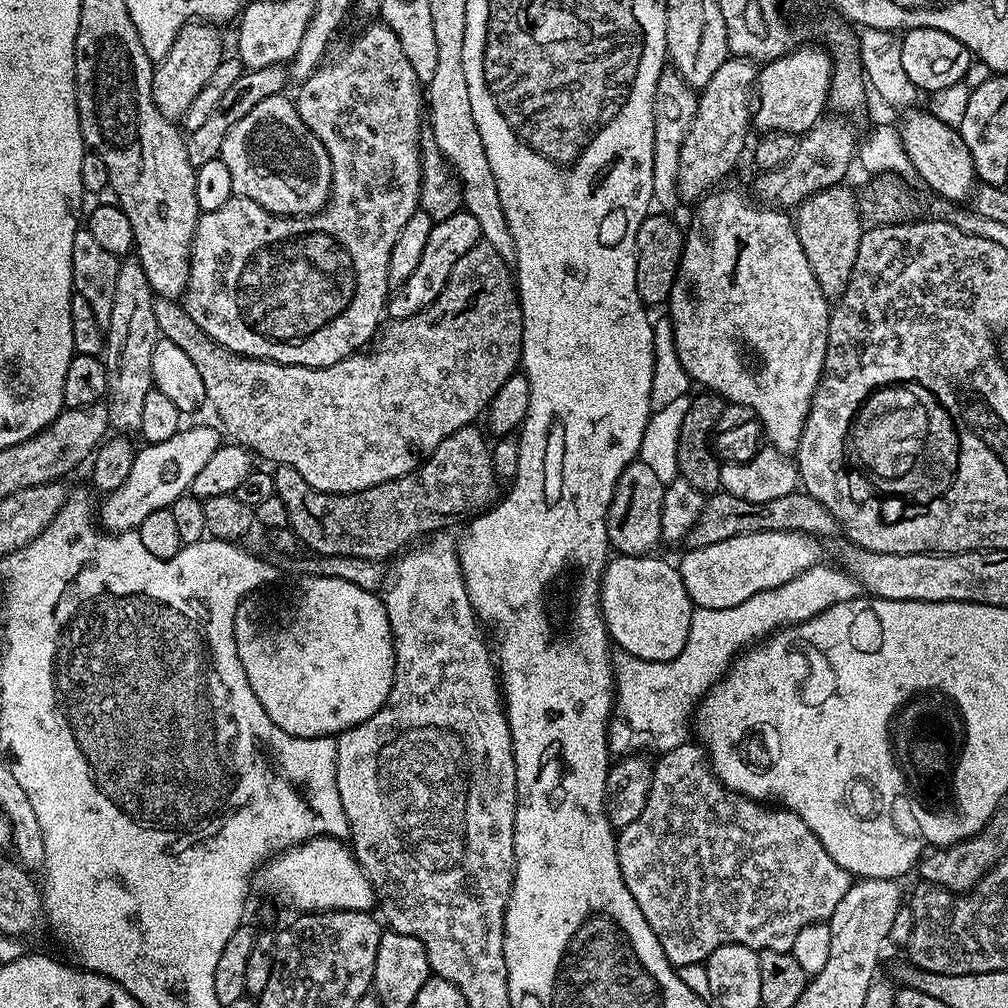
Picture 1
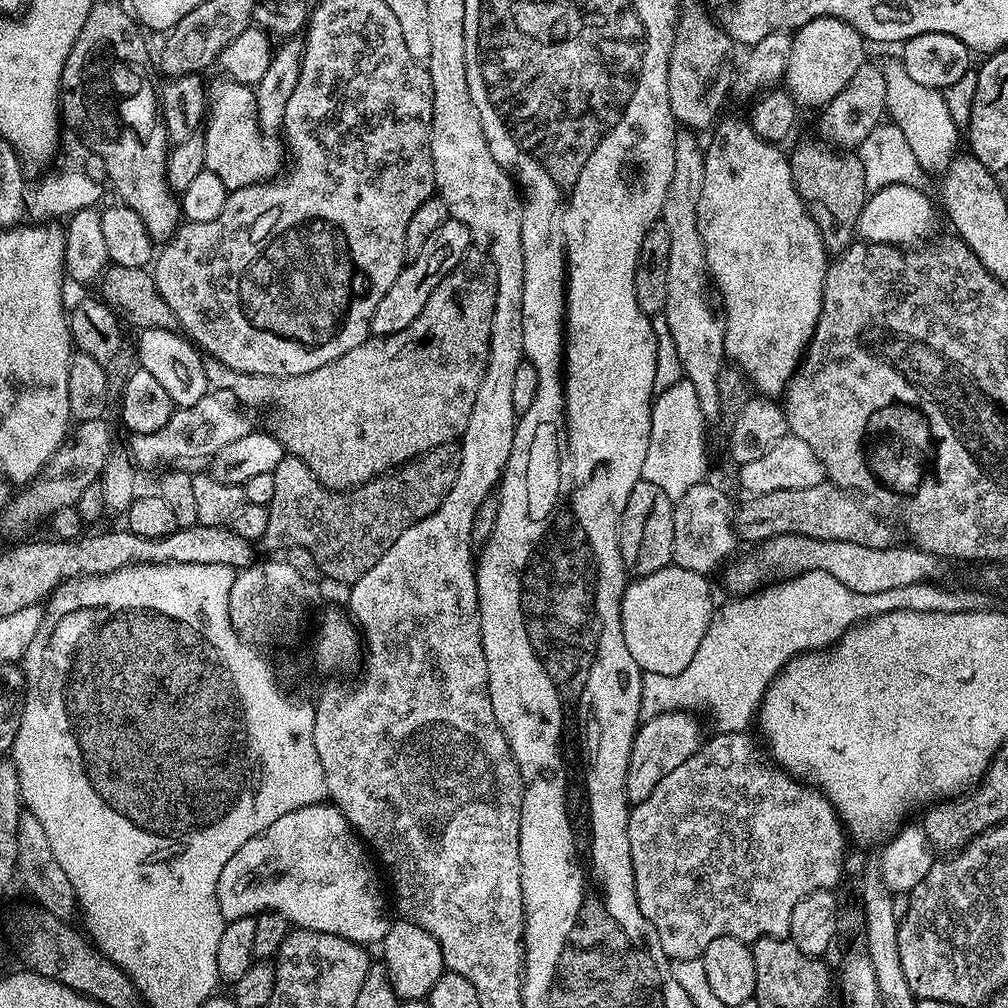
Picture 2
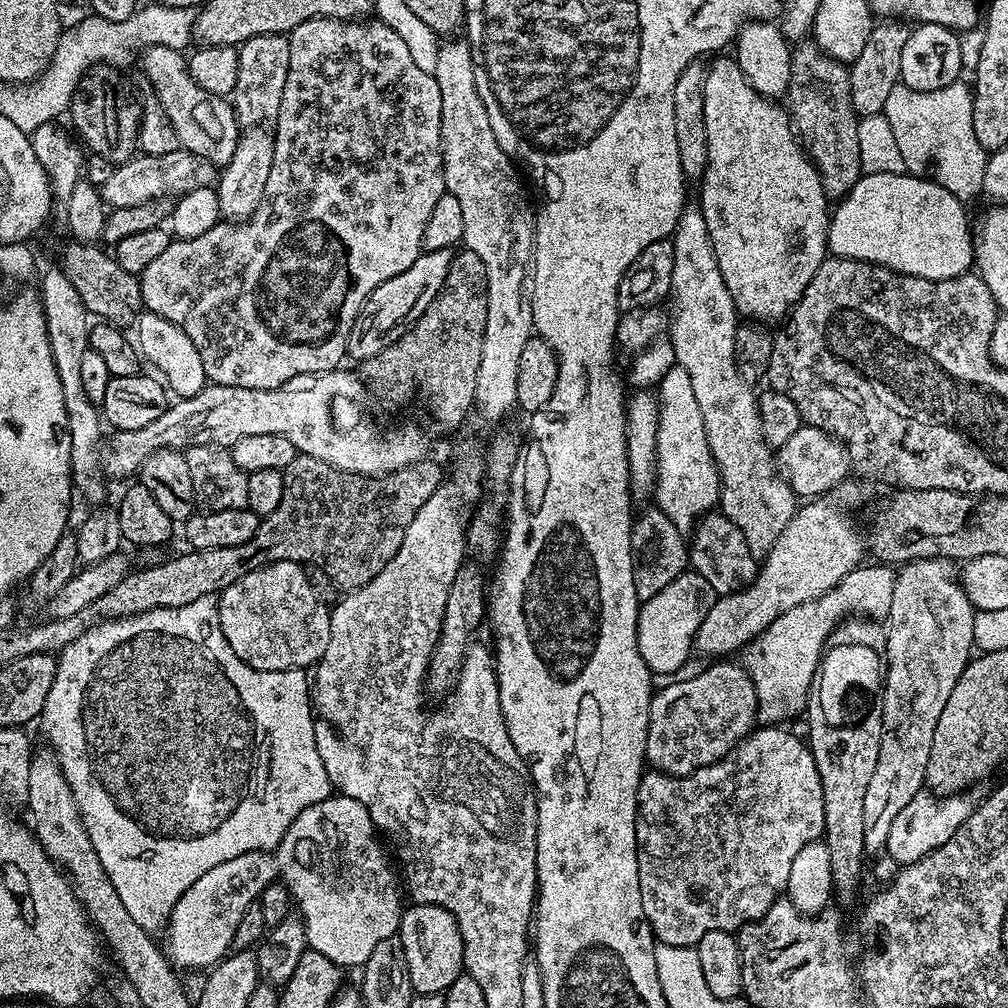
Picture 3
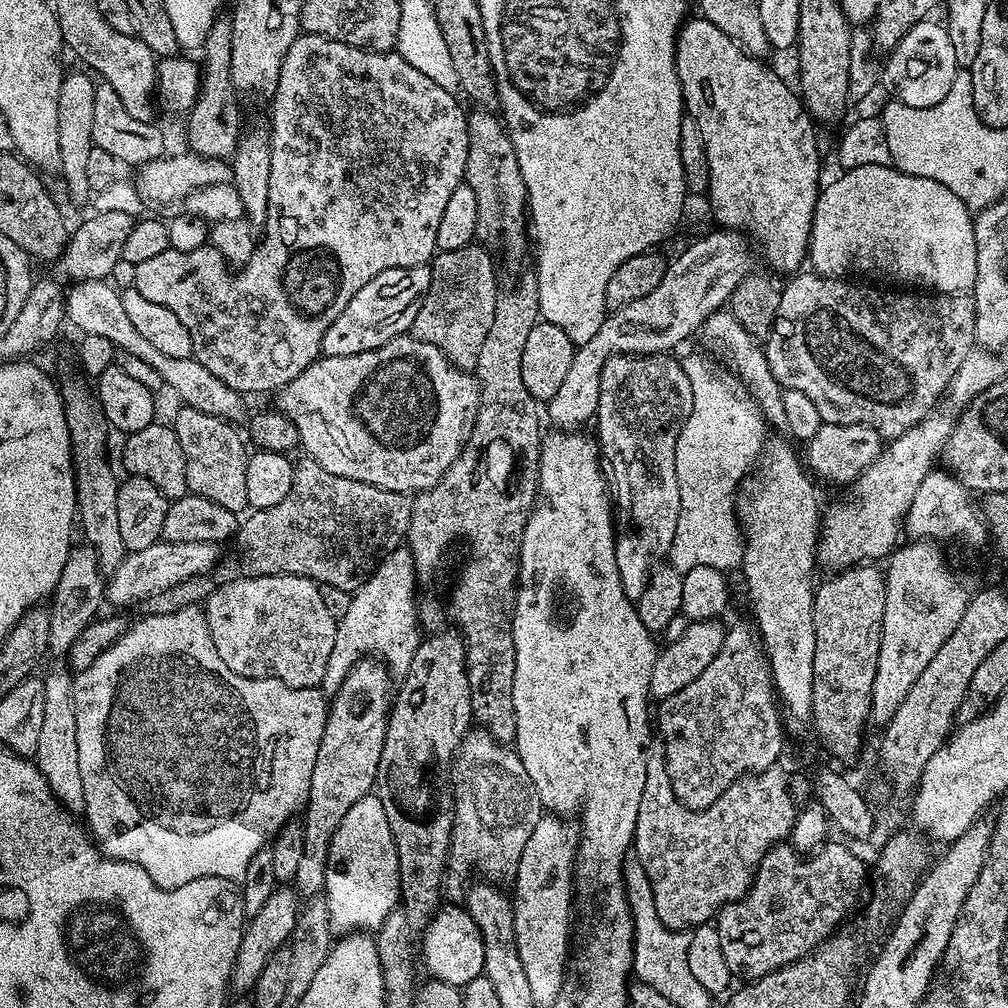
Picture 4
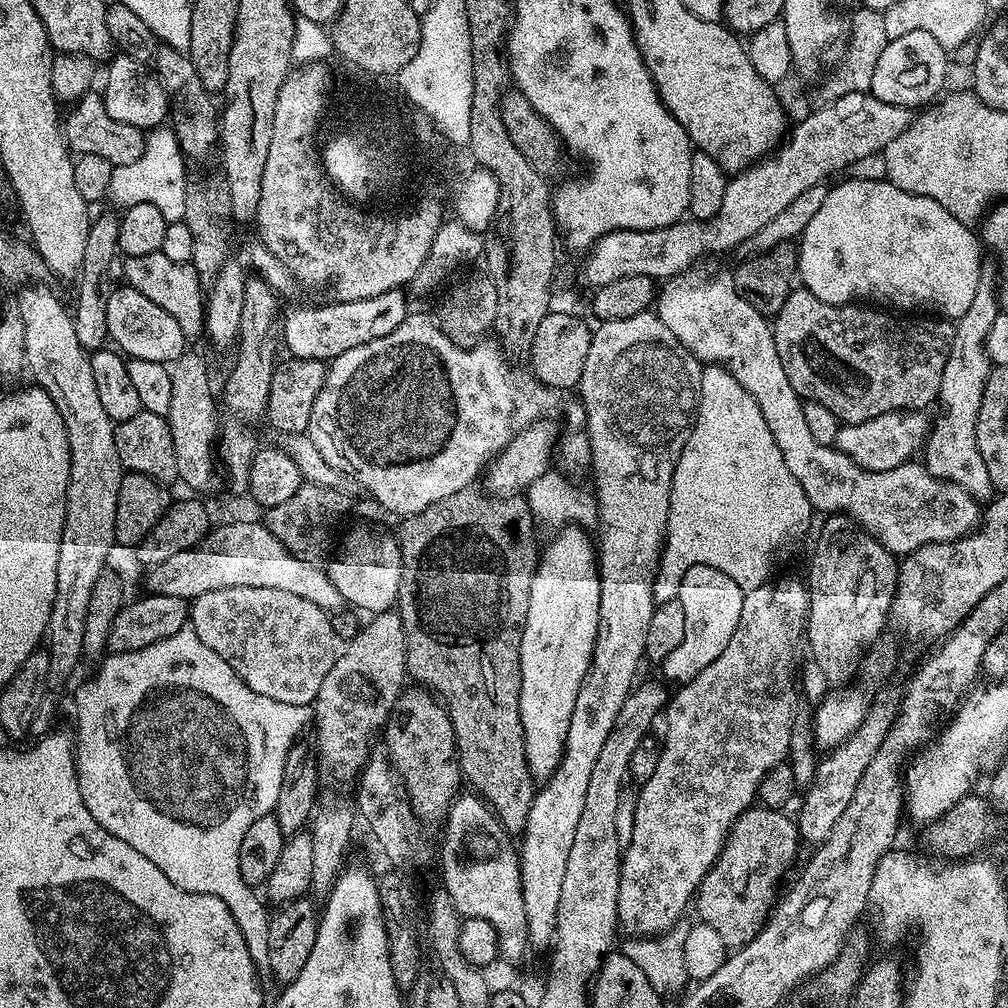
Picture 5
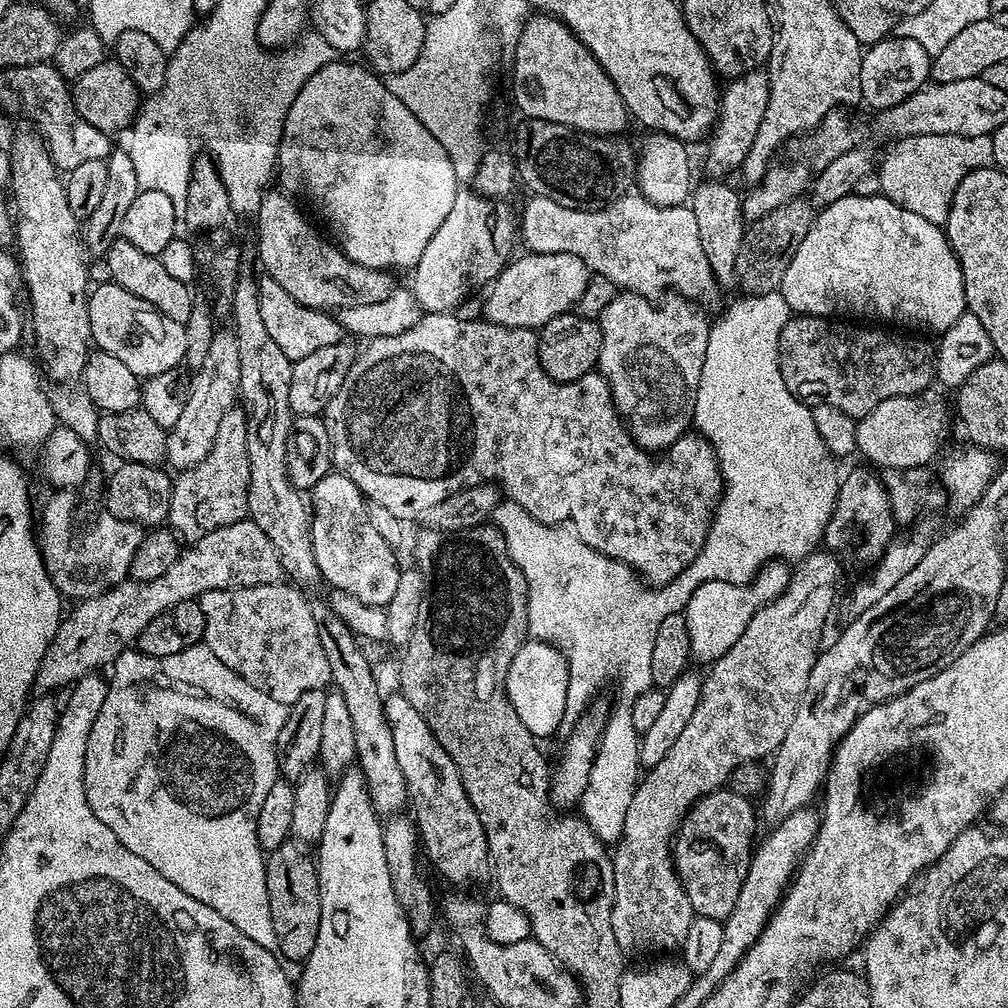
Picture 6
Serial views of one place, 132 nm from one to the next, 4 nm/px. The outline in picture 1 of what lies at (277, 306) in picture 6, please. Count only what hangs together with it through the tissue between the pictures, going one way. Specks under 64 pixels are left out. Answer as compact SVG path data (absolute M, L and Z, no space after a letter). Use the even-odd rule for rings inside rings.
M461 210L450 214L450 218L435 221L430 230L430 239L426 242L426 250L422 250L422 258L418 261L414 274L410 274L410 278L406 278L406 282L402 282L402 286L388 297L387 319L405 320L422 309L429 308L438 298L438 294L442 294L450 278L450 270L454 270L454 262L458 262L458 258L462 258L466 250L481 243L481 240L478 218L474 218L474 214Z

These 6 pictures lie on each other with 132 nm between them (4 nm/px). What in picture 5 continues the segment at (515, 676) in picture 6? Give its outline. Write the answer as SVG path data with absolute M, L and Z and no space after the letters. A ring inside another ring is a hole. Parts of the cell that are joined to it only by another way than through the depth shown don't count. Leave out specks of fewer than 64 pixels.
M564 526L539 557L530 610L520 647L520 717L528 765L537 781L547 781L564 757L568 719L576 691L588 675L600 621L600 569L594 540L580 526Z

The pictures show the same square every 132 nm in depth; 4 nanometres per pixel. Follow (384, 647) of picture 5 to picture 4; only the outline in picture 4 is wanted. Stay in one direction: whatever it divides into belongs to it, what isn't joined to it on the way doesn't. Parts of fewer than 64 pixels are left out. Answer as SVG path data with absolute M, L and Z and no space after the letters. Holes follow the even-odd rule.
M365 658L346 674L342 686L331 697L328 717L322 730L322 742L318 746L318 758L314 758L314 774L310 774L308 802L302 812L304 826L304 849L298 865L298 874L294 874L292 884L297 897L311 898L324 892L324 871L328 868L328 843L334 836L334 830L346 818L346 810L358 802L358 798L369 795L376 787L378 762L382 758L382 746L386 738L386 726L390 711L390 673L383 663L376 658Z

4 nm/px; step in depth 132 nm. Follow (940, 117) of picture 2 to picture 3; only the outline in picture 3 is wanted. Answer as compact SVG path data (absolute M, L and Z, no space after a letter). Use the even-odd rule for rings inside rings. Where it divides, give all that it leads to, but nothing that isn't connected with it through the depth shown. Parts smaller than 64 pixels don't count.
M964 82L929 92L910 90L910 86L899 83L890 90L883 110L894 130L899 153L905 162L905 173L932 180L965 202L981 195L982 178L989 158L978 138L974 138L972 93L973 89L969 85L967 88Z

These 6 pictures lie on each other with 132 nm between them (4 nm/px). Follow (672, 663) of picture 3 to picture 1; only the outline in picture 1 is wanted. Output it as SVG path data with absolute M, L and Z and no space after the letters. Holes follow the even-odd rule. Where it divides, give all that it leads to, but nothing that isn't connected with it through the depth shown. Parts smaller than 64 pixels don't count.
M656 554L613 555L609 559L608 565L604 567L602 607L604 625L608 627L611 643L617 649L620 647L621 653L637 656L639 660L672 660L678 654L682 654L682 650L686 646L694 605L691 598L687 596L679 567L675 563L667 564L666 561L659 560Z

